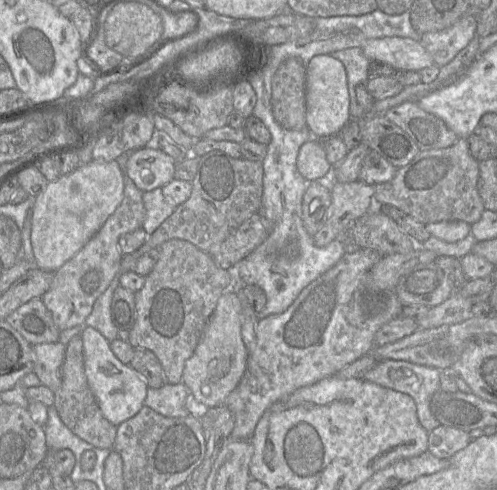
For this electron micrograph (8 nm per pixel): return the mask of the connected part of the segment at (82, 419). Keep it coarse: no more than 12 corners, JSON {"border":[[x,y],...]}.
{"border":[[83,341],[65,346],[54,404],[79,438],[113,449],[102,414],[84,371]]}

